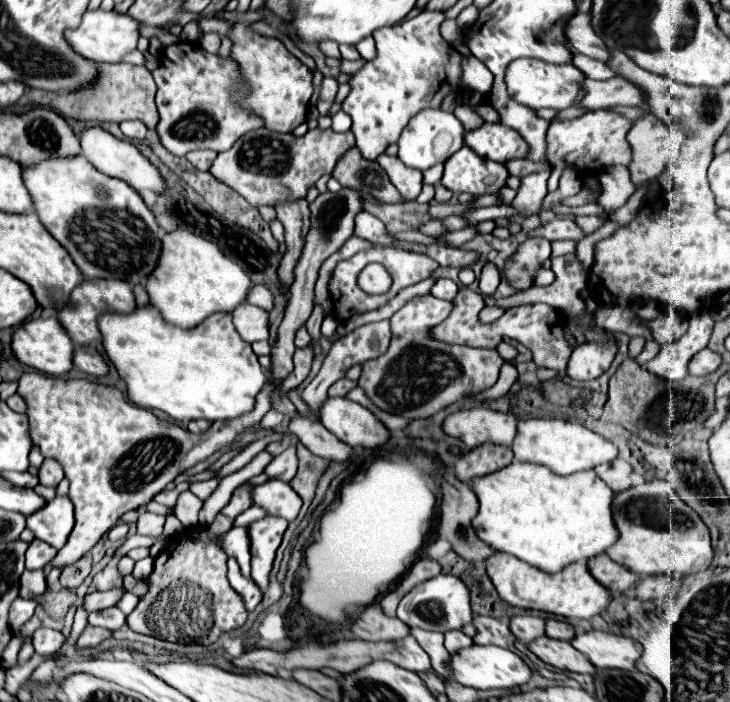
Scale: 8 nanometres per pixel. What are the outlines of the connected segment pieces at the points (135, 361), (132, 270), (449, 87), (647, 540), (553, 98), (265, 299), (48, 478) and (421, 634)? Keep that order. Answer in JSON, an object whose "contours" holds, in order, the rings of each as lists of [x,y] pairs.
{"contours":[[[[138,305],[132,315],[100,317],[102,345],[124,379],[130,403],[160,409],[176,421],[234,419],[252,411],[256,395],[268,381],[256,353],[232,325],[232,313],[210,315],[204,323],[182,329],[166,323],[152,305]]],[[[84,155],[68,159],[44,159],[44,163],[38,163],[36,167],[22,167],[22,179],[32,195],[34,211],[40,217],[40,223],[70,253],[86,279],[122,279],[130,285],[146,283],[146,277],[152,273],[160,257],[160,227],[154,213],[128,183],[100,173]]],[[[424,11],[414,19],[404,21],[402,25],[384,27],[374,33],[378,55],[368,61],[352,79],[350,79],[350,95],[342,103],[342,109],[352,117],[352,131],[356,135],[356,147],[364,155],[364,159],[376,159],[386,151],[388,145],[400,139],[400,131],[408,125],[412,115],[434,107],[438,109],[442,99],[452,91],[466,91],[460,81],[460,59],[462,55],[440,35],[440,23],[444,21],[444,13]]],[[[646,481],[642,485],[630,487],[628,491],[620,491],[614,495],[612,501],[612,515],[614,515],[614,523],[616,529],[620,531],[616,543],[606,551],[608,557],[612,557],[616,563],[624,565],[626,569],[630,569],[632,573],[638,575],[672,575],[672,577],[682,577],[682,575],[690,575],[690,573],[698,573],[704,571],[710,561],[712,561],[712,545],[710,545],[710,531],[708,527],[702,523],[702,519],[696,515],[694,509],[690,509],[672,487],[666,487],[664,481]]],[[[516,59],[506,69],[506,85],[508,85],[510,97],[532,109],[542,109],[542,107],[568,109],[568,107],[572,107],[572,103],[576,103],[576,99],[580,99],[580,95],[584,95],[584,91],[582,91],[584,79],[586,79],[586,75],[572,63],[554,65],[554,63],[546,63],[540,59]]],[[[254,285],[254,287],[250,287],[250,291],[248,291],[248,297],[246,297],[246,303],[252,303],[252,305],[258,305],[258,307],[262,307],[262,309],[266,309],[266,311],[270,311],[272,309],[272,293],[264,287],[264,285]]],[[[44,459],[38,477],[40,477],[42,485],[58,485],[64,477],[64,471],[62,471],[60,463],[56,463],[54,459]]],[[[414,627],[412,631],[410,631],[414,637],[416,637],[416,641],[420,643],[420,647],[430,655],[430,659],[432,659],[432,667],[440,673],[440,675],[444,675],[444,677],[448,677],[450,679],[450,673],[446,671],[446,667],[444,667],[444,661],[448,661],[448,657],[450,657],[450,653],[444,649],[444,635],[442,633],[432,633],[432,631],[424,631],[424,629],[420,629],[420,627]]]]}

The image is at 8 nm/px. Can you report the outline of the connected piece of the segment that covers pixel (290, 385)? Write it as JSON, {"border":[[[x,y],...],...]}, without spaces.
{"border":[[[312,347],[296,349],[296,353],[294,353],[294,371],[292,371],[292,375],[282,383],[282,391],[280,391],[280,393],[286,393],[286,391],[298,387],[298,385],[308,377],[310,365],[312,365]]]}

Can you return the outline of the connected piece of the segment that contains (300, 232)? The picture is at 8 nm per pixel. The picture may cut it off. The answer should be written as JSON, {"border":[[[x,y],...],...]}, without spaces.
{"border":[[[292,201],[292,203],[280,203],[276,207],[278,221],[284,225],[286,235],[286,253],[278,267],[278,279],[282,289],[286,291],[290,283],[294,281],[294,267],[302,255],[304,239],[310,227],[310,215],[308,215],[308,201]]]}

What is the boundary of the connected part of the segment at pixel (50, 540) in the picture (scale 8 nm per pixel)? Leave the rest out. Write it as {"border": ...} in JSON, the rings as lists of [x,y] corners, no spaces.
{"border":[[[56,497],[54,501],[46,503],[46,507],[26,519],[26,527],[34,531],[36,539],[46,541],[54,549],[60,549],[74,527],[74,511],[70,497]]]}

